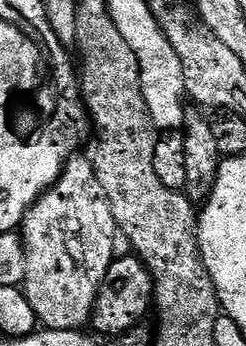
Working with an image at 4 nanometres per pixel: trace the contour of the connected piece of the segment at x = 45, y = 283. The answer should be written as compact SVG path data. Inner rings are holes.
M72 155L67 158L61 176L24 217L21 236L25 247L25 279L21 288L33 307L38 324L49 329L82 330L90 322L101 283L112 261L117 257L117 226L113 211L109 207L109 199L101 187L99 174L96 173L94 160L90 156Z

